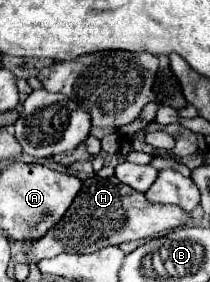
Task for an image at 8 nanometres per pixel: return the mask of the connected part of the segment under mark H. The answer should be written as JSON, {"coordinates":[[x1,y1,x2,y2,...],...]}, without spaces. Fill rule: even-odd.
{"coordinates":[[98,174,84,180,82,190,74,198,72,206,64,214,64,218,38,242,32,244,30,262,38,262,42,258,58,256,60,252,70,254,92,254,106,246,120,246,130,240,144,240,160,236,162,230,174,230,192,222,192,216,178,206,170,204,152,204,142,192,132,190,116,176,100,178]]}

